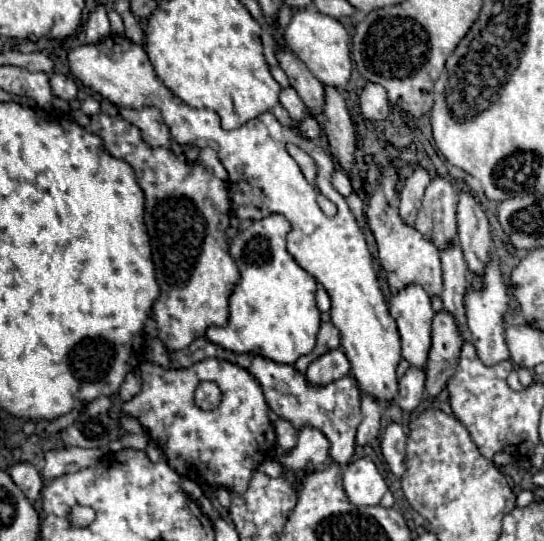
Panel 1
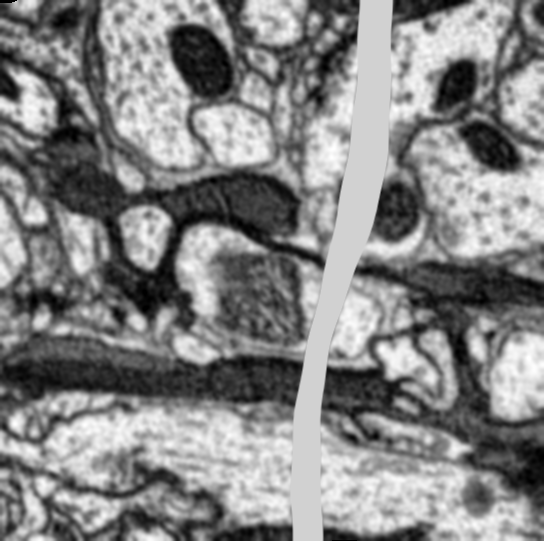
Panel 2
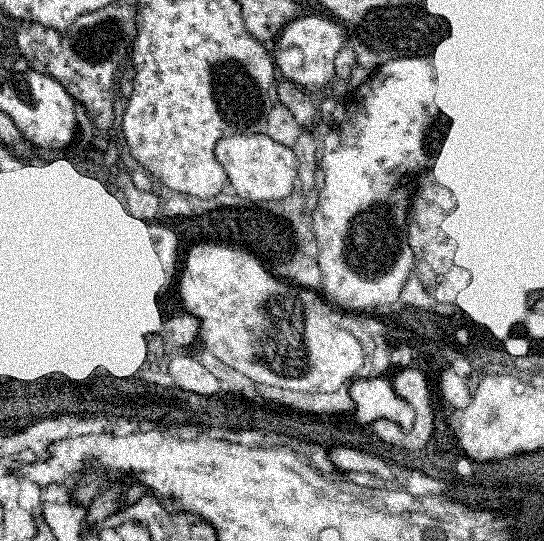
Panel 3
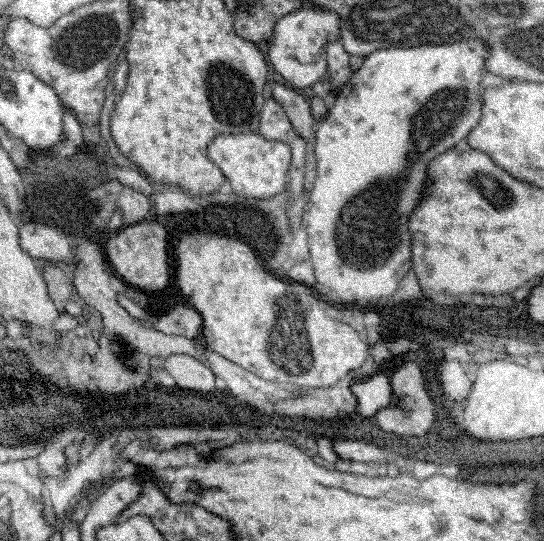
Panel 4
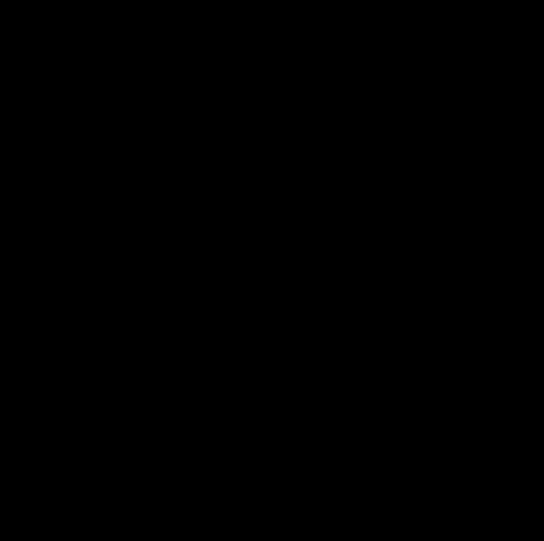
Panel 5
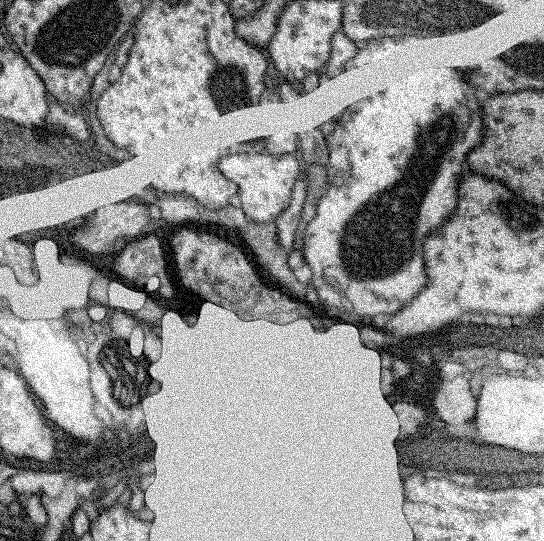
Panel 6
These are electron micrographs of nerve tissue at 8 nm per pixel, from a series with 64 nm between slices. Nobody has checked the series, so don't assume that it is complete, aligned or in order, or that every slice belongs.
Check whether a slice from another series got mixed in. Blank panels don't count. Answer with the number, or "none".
1

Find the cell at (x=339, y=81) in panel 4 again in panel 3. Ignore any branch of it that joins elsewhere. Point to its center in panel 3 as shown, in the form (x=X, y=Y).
(x=346, y=60)

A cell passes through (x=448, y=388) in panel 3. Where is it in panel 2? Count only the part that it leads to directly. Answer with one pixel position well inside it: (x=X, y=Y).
(x=476, y=344)

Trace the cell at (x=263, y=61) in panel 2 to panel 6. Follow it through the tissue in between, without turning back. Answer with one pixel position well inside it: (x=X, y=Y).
(x=313, y=148)

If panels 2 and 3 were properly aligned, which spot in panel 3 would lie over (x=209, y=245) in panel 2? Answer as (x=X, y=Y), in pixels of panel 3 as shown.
(x=217, y=272)

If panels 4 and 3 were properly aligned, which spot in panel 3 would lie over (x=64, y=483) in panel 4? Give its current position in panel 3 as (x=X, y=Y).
(x=61, y=482)

